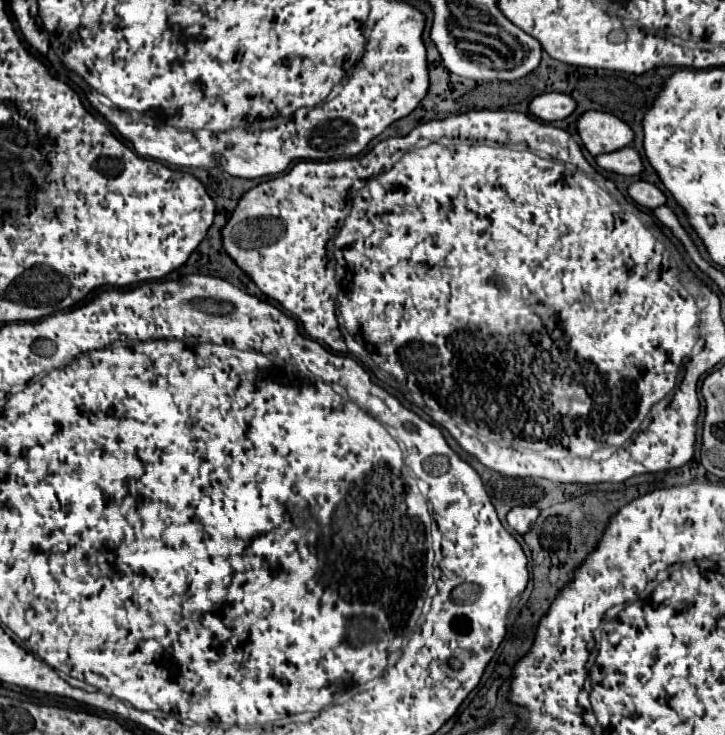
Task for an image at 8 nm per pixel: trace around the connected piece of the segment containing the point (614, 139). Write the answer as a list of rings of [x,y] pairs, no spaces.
[[[587,111],[577,121],[577,131],[591,155],[619,151],[633,143],[633,129],[611,113]]]

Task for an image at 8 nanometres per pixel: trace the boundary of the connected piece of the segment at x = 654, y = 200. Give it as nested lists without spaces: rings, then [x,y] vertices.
[[[635,181],[635,183],[631,183],[631,185],[629,185],[629,195],[631,195],[639,205],[643,205],[643,207],[647,207],[647,209],[657,209],[657,207],[661,207],[661,205],[667,203],[665,193],[663,193],[659,187],[647,183],[647,181]]]

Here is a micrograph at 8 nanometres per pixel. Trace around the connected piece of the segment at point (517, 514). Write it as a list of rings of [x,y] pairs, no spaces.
[[[513,507],[507,513],[507,523],[513,531],[517,531],[519,535],[525,535],[531,529],[531,525],[535,523],[537,517],[539,517],[537,507]]]

